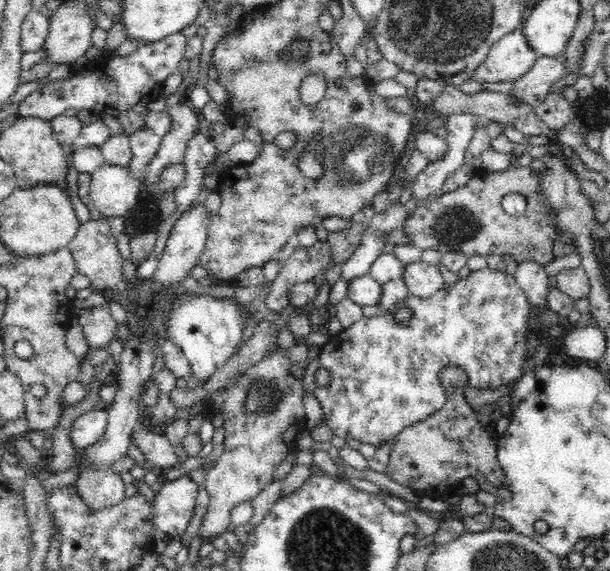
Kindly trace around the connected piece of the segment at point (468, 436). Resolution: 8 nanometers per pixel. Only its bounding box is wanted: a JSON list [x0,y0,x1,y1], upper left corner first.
[385,366,506,496]

